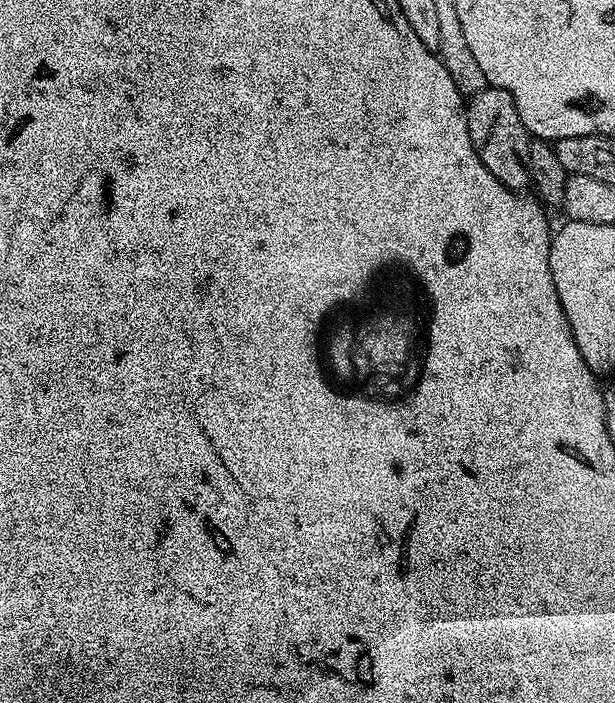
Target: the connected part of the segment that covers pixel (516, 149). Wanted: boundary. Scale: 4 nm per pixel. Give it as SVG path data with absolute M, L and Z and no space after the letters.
M486 86L478 95L467 101L468 129L470 142L482 158L482 162L496 178L513 190L527 189L530 184L528 167L528 145L530 133L518 114L514 98L505 88Z

